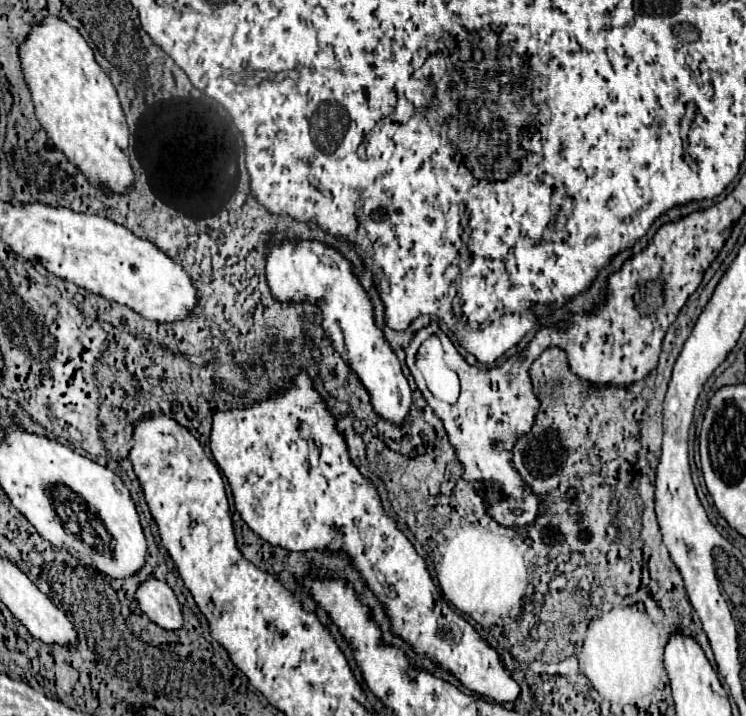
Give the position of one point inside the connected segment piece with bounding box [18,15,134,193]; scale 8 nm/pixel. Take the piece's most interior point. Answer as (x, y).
(76, 103)

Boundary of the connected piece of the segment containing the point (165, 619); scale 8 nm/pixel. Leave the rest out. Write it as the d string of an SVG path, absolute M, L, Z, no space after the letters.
M146 579L142 585L138 585L136 599L138 599L140 609L156 625L160 625L164 629L182 627L182 613L180 613L178 599L166 581Z

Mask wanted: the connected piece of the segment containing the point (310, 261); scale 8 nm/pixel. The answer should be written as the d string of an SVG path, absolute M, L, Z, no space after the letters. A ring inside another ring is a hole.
M288 237L284 239L272 239L266 243L268 245L268 253L266 253L266 277L268 277L268 285L272 289L272 295L278 301L316 301L322 311L324 311L324 329L328 333L328 337L334 343L334 349L342 355L344 361L350 363L352 371L360 377L360 381L364 383L366 391L370 393L370 401L374 405L374 411L394 423L394 425L402 425L404 419L410 413L410 405L412 405L412 397L410 397L410 385L400 369L400 361L396 357L396 353L392 351L390 343L386 341L382 329L376 327L374 323L374 305L372 299L368 295L368 291L362 287L362 283L358 281L358 275L354 273L354 265L334 247L328 247L322 241L290 241Z

